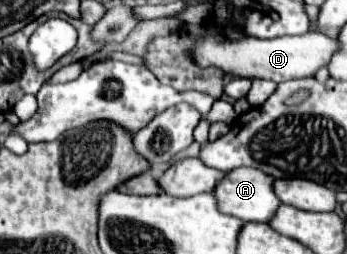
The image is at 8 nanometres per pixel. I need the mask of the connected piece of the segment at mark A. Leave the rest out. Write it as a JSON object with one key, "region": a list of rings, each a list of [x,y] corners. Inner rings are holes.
{"region":[[[239,167],[233,169],[229,173],[225,173],[225,177],[219,181],[219,185],[213,189],[219,211],[239,217],[241,221],[259,221],[259,223],[267,223],[277,207],[279,207],[279,199],[273,193],[273,177],[269,177],[267,173],[261,173],[259,169],[251,169],[251,167]]]}

